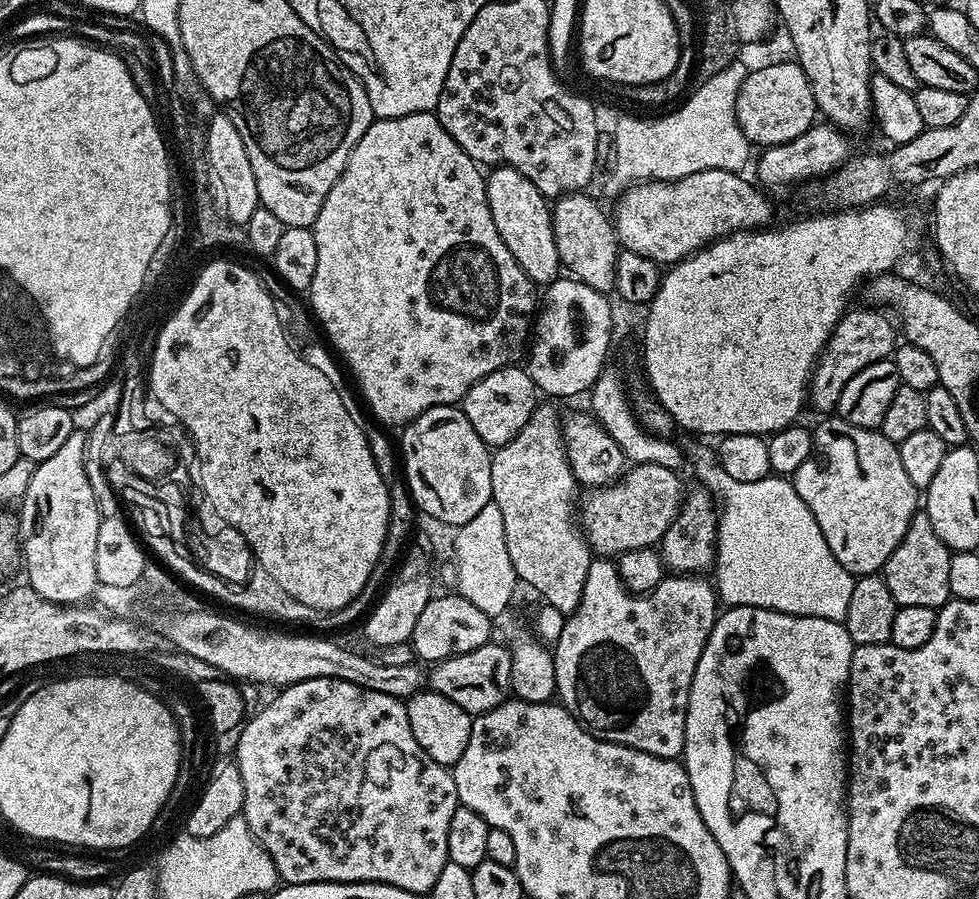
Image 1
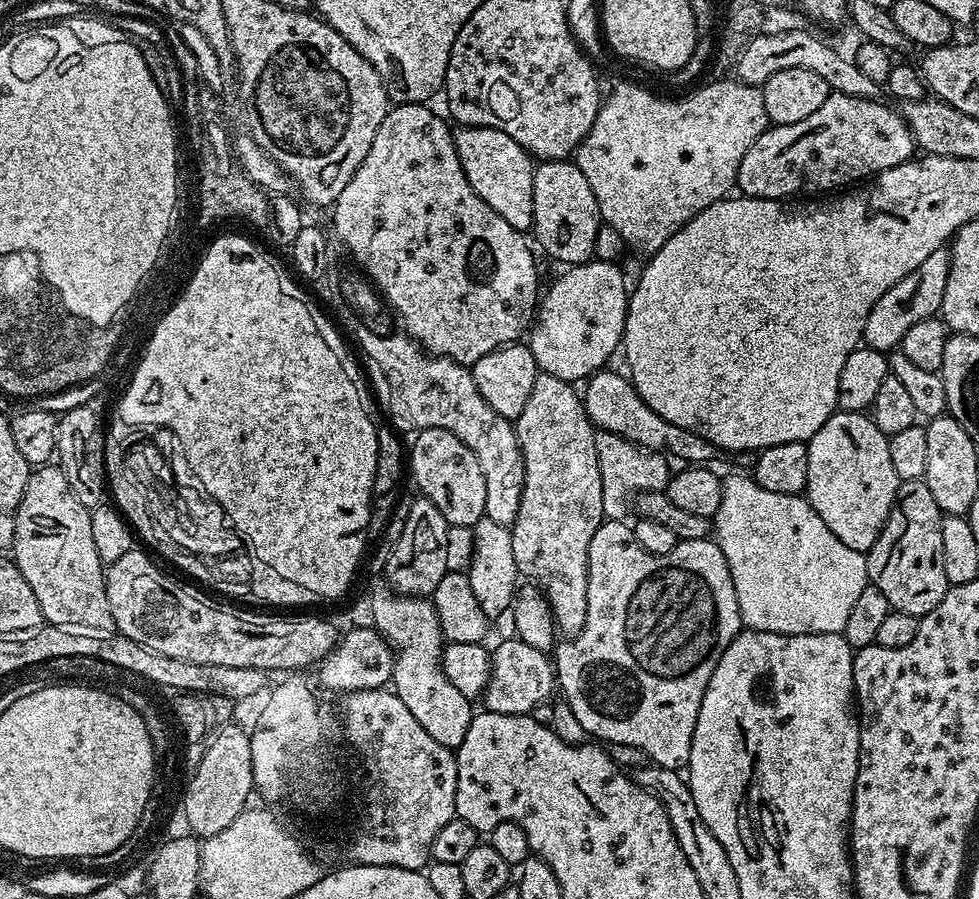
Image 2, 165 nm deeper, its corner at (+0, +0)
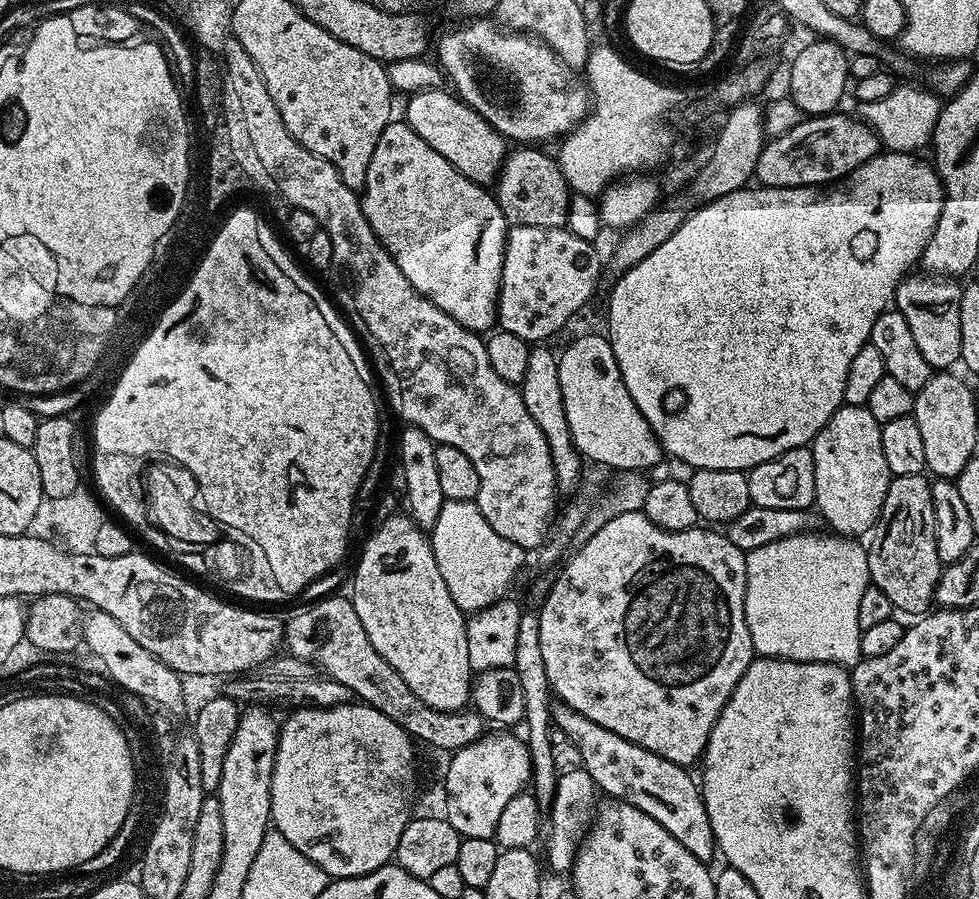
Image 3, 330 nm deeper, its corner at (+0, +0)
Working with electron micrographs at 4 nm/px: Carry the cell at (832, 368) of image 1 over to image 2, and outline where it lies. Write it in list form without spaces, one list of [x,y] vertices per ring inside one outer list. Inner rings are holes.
[[[947,247],[934,250],[918,270],[906,274],[902,282],[890,286],[878,302],[874,302],[874,310],[870,310],[868,321],[864,327],[863,343],[867,347],[878,350],[882,353],[889,353],[899,349],[902,338],[906,338],[906,330],[910,326],[923,320],[931,320],[939,313],[942,306],[942,294],[946,294],[946,278],[948,277],[948,262],[950,252]]]

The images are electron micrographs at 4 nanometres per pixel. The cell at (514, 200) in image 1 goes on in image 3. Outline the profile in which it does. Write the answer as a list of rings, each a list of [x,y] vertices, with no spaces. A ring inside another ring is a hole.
[[[444,88],[413,92],[407,100],[403,119],[414,130],[414,134],[422,138],[422,142],[438,150],[438,154],[442,154],[450,166],[466,174],[466,178],[474,183],[495,185],[500,167],[504,165],[506,140],[498,130],[494,130],[494,126],[490,126],[490,122],[486,122],[486,118],[482,118],[482,114],[478,114],[466,101]]]

